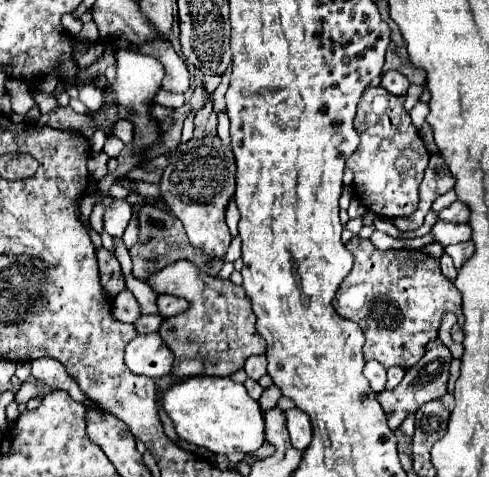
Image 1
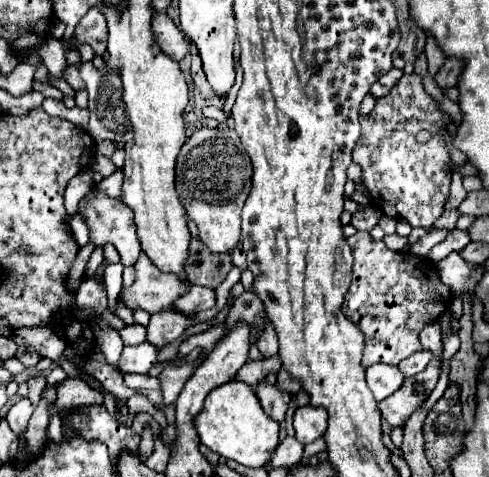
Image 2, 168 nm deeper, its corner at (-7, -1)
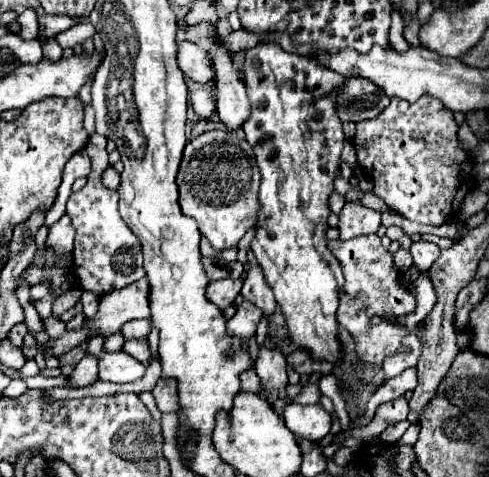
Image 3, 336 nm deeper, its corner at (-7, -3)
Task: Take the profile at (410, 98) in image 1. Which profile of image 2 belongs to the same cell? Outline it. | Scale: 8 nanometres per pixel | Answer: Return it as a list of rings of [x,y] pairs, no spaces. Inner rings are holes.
[[[448,57],[446,63],[442,65],[442,69],[436,75],[438,87],[442,87],[442,89],[444,87],[454,87],[460,73],[462,73],[462,69],[464,69],[464,61],[460,61],[458,57]]]

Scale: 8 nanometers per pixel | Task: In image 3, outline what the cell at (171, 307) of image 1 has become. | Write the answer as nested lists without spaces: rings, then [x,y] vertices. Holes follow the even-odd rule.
[[[220,279],[220,281],[212,281],[208,285],[208,301],[210,303],[216,303],[216,307],[220,309],[226,309],[234,303],[236,295],[240,293],[240,287],[242,287],[242,279]]]

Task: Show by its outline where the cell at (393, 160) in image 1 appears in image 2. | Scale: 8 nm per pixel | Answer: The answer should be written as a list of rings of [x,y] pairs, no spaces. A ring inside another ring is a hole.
[[[416,73],[404,75],[386,97],[376,101],[376,107],[372,109],[372,113],[360,119],[362,133],[360,133],[360,139],[356,141],[356,147],[352,149],[352,161],[362,167],[362,185],[368,189],[374,201],[374,207],[378,207],[388,217],[408,221],[412,227],[432,227],[432,223],[442,215],[444,203],[450,191],[450,173],[448,173],[450,153],[440,133],[450,123],[452,123],[450,115],[444,113],[438,107],[438,103],[432,99],[432,95],[424,91],[422,77]],[[422,129],[432,133],[432,139],[428,143],[416,141],[416,133]]]

